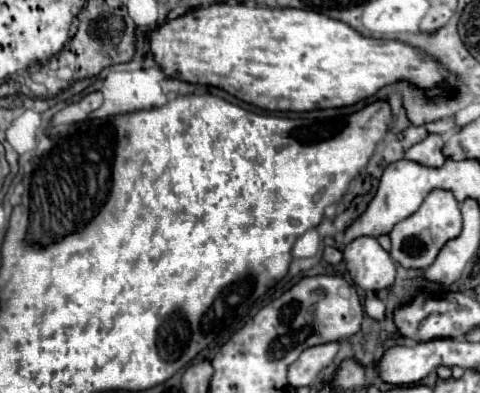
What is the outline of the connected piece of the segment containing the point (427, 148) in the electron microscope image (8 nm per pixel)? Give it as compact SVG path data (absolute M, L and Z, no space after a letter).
M427 135L423 141L415 143L413 147L409 147L405 151L405 159L409 161L417 161L421 165L429 165L429 167L441 167L445 157L443 157L443 137L441 135Z

